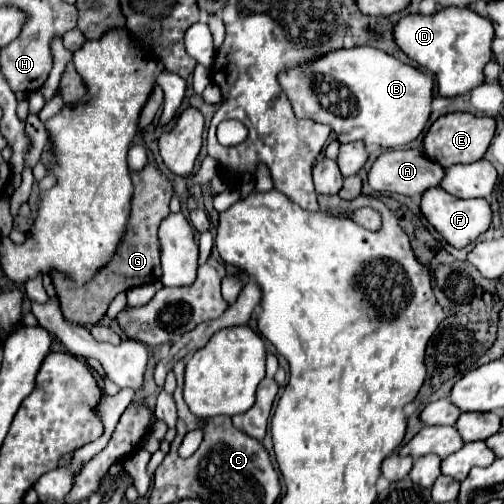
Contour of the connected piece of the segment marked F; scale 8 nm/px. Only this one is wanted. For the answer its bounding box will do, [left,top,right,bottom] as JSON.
[419,187,491,249]

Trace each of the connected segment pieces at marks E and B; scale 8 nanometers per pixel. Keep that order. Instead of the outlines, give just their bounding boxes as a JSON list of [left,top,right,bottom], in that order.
[[423,113,495,167],[279,47,433,149]]

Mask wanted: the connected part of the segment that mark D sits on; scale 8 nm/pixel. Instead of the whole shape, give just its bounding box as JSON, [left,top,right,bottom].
[391,7,493,97]

